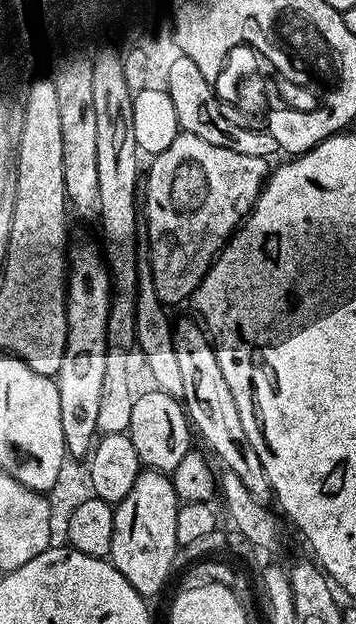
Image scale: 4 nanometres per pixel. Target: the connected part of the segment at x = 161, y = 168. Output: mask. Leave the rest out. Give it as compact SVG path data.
M184 130L173 138L169 149L154 156L150 162L151 168L145 171L145 243L151 246L149 256L153 287L164 305L183 303L194 296L228 239L239 230L240 223L254 209L257 197L267 182L269 163L261 157L236 153L234 149L221 149L221 145L212 145Z

